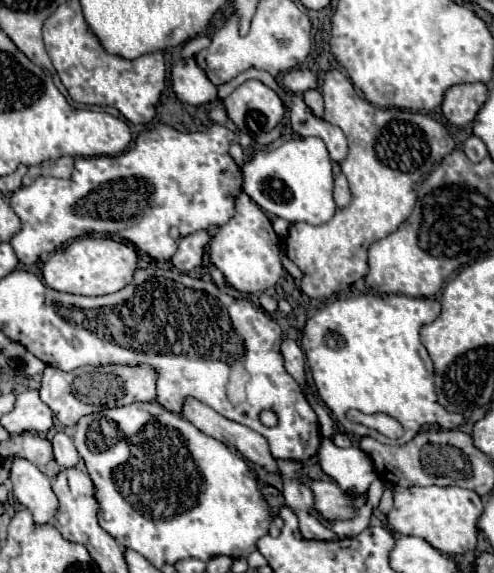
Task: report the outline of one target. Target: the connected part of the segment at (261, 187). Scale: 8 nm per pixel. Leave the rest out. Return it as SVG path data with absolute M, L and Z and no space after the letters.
M291 137L281 141L281 145L265 147L255 151L255 155L243 165L243 191L265 211L285 221L305 221L309 225L323 225L335 215L333 201L333 173L331 159L325 143L319 137Z

